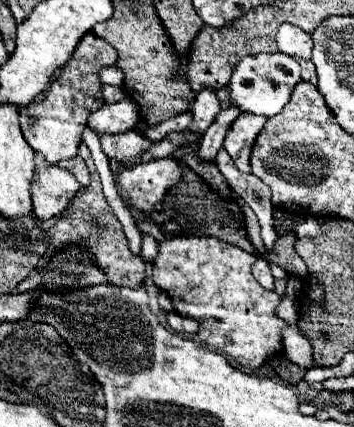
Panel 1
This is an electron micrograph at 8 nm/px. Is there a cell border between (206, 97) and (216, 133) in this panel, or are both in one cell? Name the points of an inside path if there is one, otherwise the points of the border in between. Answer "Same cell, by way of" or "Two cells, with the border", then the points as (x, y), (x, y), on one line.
Two cells, with the border (199, 139), (202, 138), (204, 132), (207, 132), (207, 129), (213, 124), (213, 121), (215, 121), (216, 116), (222, 111), (222, 108)

